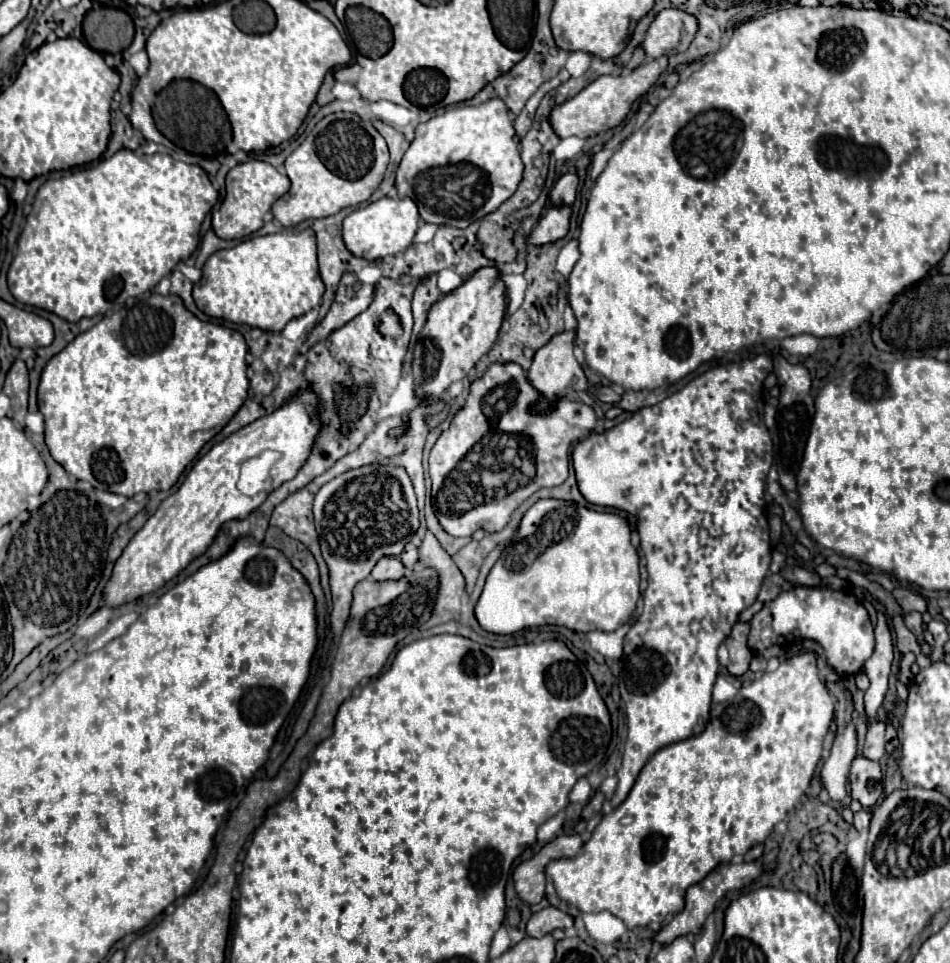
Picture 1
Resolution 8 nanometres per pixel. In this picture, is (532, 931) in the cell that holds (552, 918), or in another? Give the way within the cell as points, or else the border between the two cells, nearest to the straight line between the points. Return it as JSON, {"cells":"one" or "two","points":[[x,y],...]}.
{"cells":"one","points":[[541,920]]}

